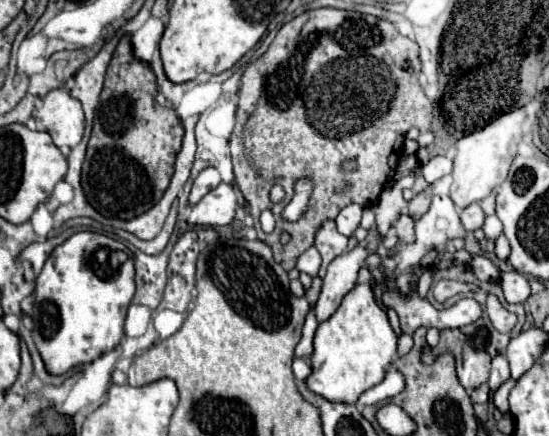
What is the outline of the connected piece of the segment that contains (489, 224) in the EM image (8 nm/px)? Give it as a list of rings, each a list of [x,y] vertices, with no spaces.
[[[489,215],[489,217],[485,219],[483,233],[485,233],[485,241],[495,241],[495,239],[497,239],[497,237],[503,233],[501,221],[499,221],[495,215]]]

